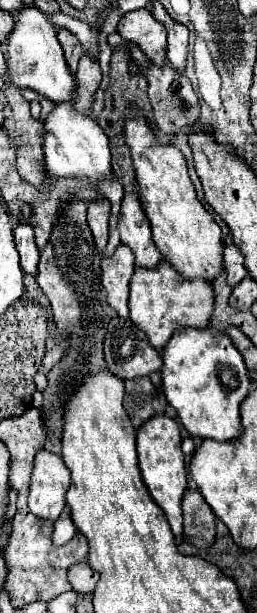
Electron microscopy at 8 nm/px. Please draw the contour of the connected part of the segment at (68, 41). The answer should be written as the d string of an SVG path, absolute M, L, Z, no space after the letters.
M58 28L58 40L62 44L62 50L64 50L64 58L66 58L66 64L72 72L72 76L76 74L76 68L78 68L78 60L82 56L82 46L80 42L76 40L76 36L64 28Z

